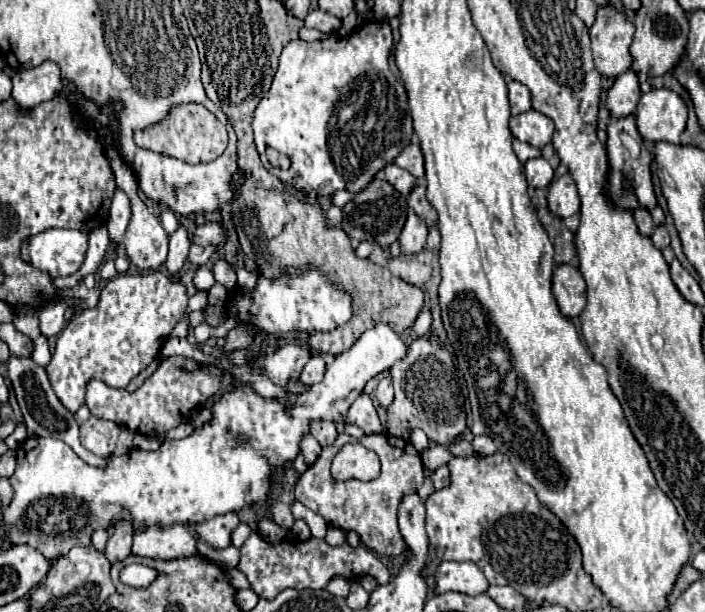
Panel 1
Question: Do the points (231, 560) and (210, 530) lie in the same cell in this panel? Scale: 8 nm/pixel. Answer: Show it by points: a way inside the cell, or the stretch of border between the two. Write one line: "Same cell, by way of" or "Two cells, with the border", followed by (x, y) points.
Two cells, with the border (197, 539), (203, 540), (208, 546), (216, 550), (223, 550), (232, 545)

